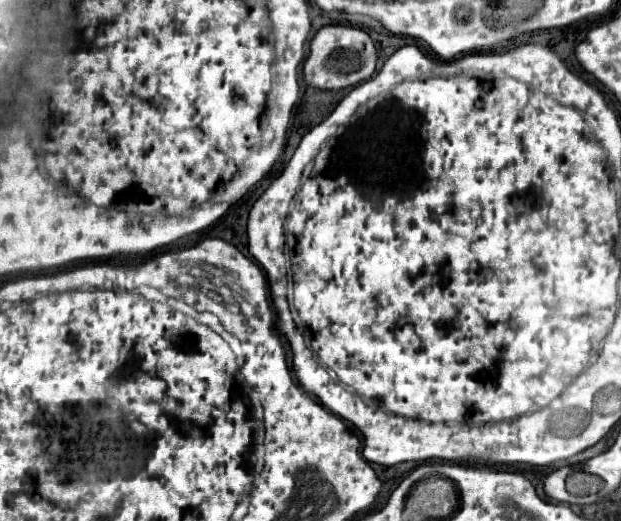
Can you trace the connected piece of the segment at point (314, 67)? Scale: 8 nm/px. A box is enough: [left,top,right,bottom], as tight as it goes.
[303,26,377,90]

